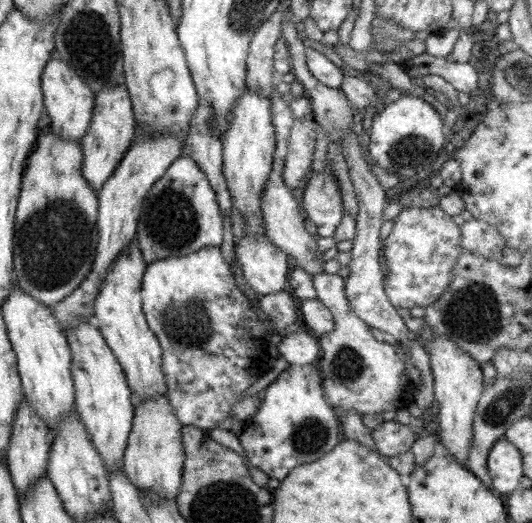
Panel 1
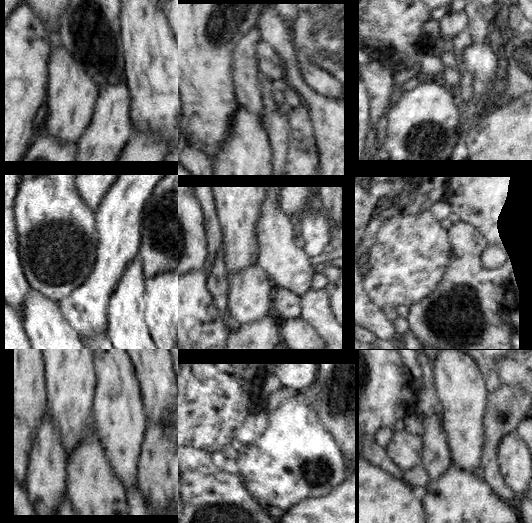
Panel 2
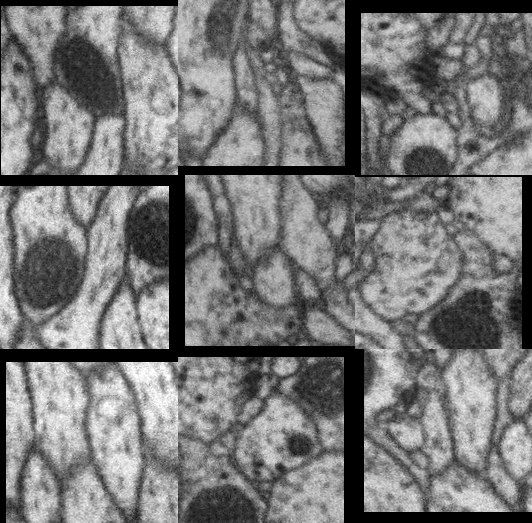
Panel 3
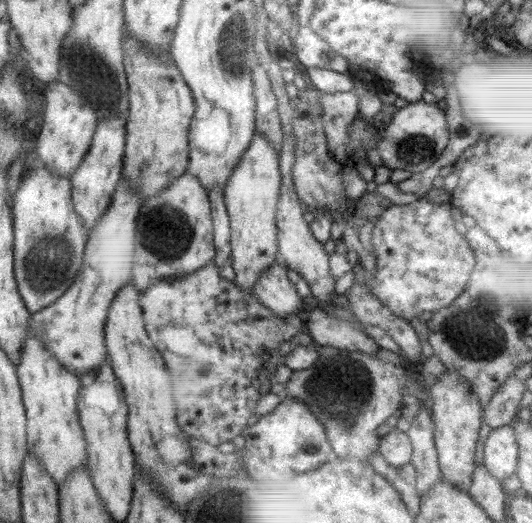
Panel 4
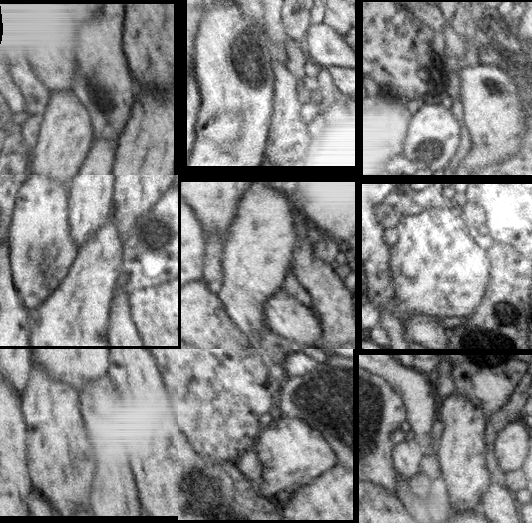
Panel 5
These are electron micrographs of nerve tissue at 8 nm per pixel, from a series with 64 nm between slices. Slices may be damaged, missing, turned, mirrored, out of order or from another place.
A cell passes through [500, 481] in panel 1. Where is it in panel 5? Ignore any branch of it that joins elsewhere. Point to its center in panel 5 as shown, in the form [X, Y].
[510, 446]

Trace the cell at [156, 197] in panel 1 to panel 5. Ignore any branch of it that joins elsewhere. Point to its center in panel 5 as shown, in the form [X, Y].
[162, 244]

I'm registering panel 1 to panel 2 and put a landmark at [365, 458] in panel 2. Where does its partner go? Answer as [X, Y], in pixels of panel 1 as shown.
[353, 443]

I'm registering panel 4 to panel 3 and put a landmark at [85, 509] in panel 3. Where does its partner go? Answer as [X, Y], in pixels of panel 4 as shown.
[78, 500]

